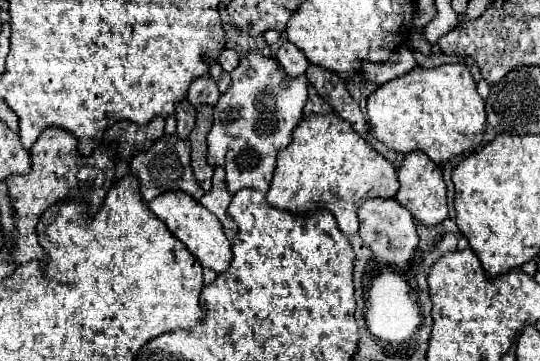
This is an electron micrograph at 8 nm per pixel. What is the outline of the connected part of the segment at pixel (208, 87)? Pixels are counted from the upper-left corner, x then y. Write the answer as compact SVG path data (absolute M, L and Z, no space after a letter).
M210 73L194 79L194 83L190 85L188 89L188 101L198 107L202 103L208 103L208 105L216 105L220 97L220 91L218 91L218 85L216 81L210 77Z

